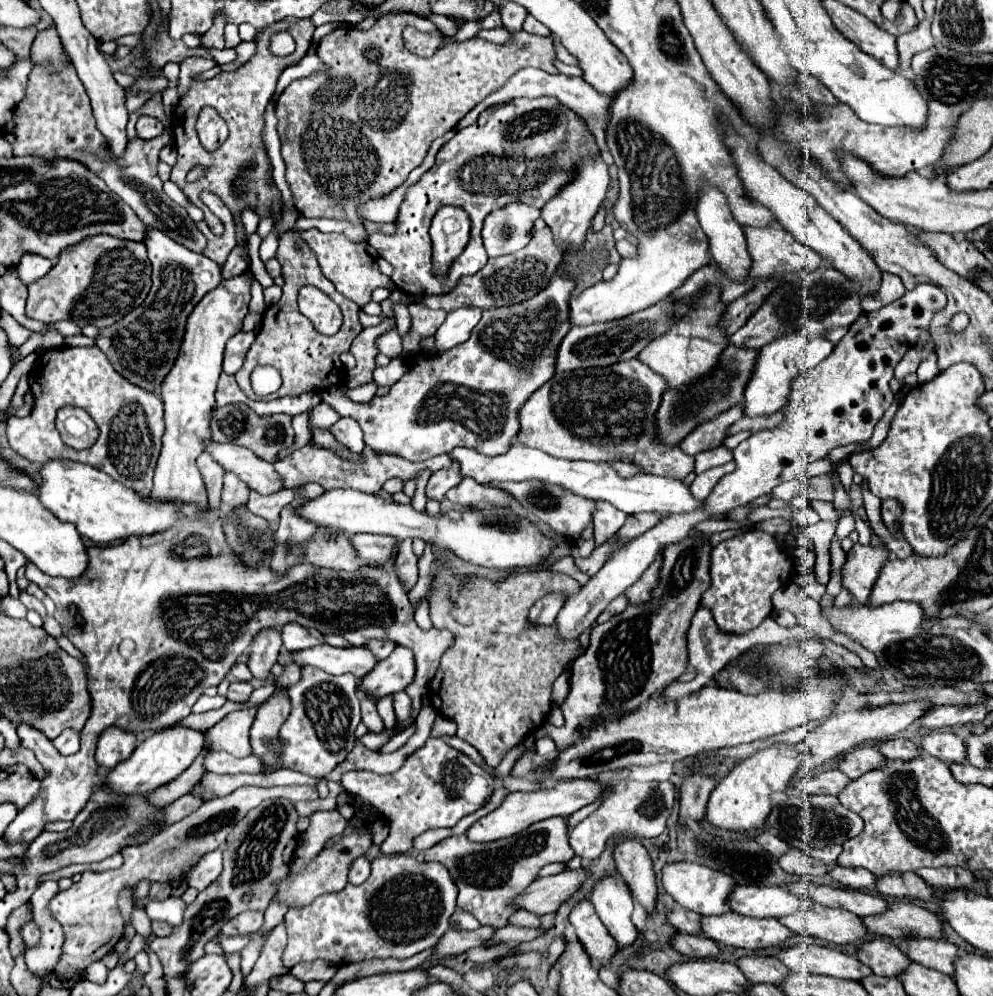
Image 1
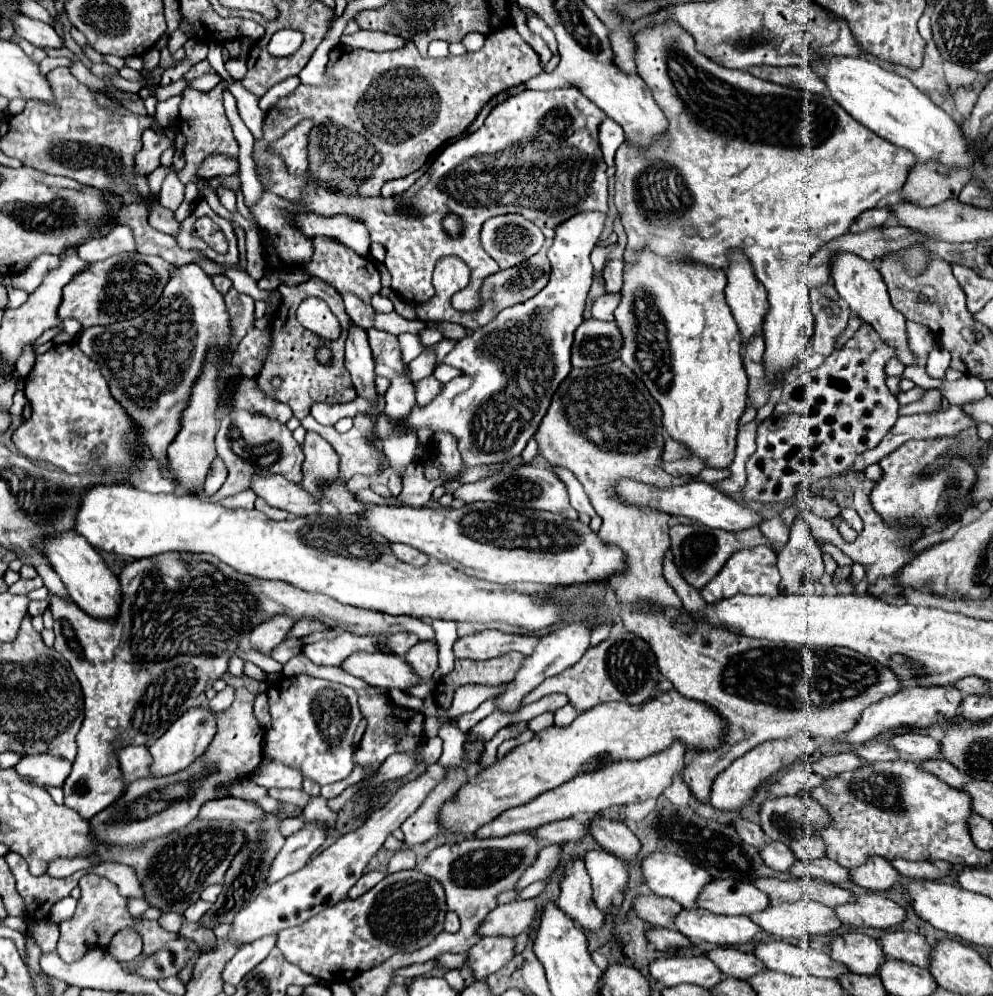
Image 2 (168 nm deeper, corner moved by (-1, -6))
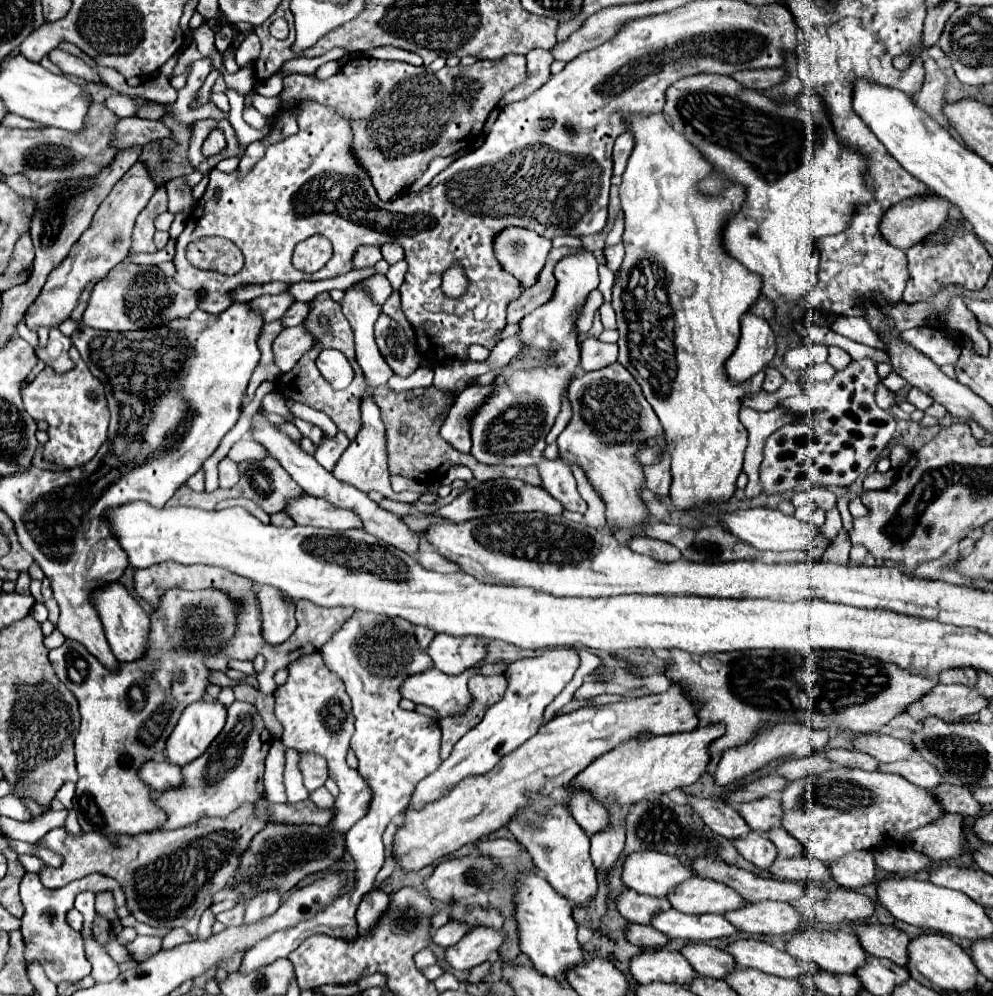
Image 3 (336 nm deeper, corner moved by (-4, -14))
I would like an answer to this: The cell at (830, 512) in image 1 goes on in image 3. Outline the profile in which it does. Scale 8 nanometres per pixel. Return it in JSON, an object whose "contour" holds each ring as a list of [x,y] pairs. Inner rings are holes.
{"contour":[[[810,488],[808,492],[812,492],[812,500],[816,502],[816,506],[820,508],[820,510],[824,510],[824,512],[828,512],[828,510],[832,510],[832,508],[836,508],[838,506],[838,500],[836,500],[836,496],[834,496],[834,492],[830,492],[828,488]]]}

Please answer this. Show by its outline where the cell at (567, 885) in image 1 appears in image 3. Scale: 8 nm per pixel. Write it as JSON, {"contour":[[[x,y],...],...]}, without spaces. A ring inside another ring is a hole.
{"contour":[[[474,928],[458,944],[446,950],[446,960],[456,970],[470,970],[488,960],[492,952],[498,952],[506,940],[506,932],[500,928]]]}

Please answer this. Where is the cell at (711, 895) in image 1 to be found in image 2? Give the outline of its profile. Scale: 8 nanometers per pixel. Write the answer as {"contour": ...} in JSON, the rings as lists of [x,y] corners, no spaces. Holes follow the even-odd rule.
{"contour":[[[667,852],[647,854],[641,860],[641,874],[645,884],[657,896],[673,898],[683,908],[695,908],[697,894],[713,880],[707,870],[701,870],[689,860]]]}

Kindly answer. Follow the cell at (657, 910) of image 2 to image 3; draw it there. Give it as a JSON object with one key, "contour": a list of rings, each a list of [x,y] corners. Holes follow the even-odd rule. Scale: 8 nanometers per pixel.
{"contour":[[[626,890],[616,900],[620,914],[634,924],[650,924],[652,918],[664,910],[672,910],[672,904],[666,898],[652,898],[638,894],[634,890]]]}

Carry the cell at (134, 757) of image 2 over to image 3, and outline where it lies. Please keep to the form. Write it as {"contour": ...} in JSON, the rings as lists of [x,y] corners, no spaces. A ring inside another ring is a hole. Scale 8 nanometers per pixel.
{"contour":[[[148,760],[148,762],[144,762],[144,766],[140,766],[138,776],[140,776],[142,782],[146,782],[156,792],[164,792],[166,788],[178,786],[182,782],[180,768],[174,766],[174,764],[164,762],[164,760]]]}

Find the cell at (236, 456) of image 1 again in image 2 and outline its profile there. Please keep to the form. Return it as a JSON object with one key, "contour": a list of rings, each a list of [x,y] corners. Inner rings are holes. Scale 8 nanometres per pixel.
{"contour":[[[283,476],[253,478],[253,492],[263,498],[269,506],[285,510],[293,516],[311,516],[319,514],[319,500],[313,498],[301,484],[293,484]]]}

